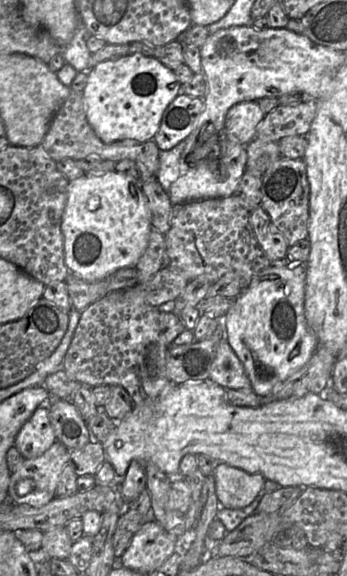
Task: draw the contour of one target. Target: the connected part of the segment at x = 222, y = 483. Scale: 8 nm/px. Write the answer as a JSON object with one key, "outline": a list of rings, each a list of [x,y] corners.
{"outline":[[[225,463],[214,470],[215,492],[220,508],[240,509],[249,505],[263,489],[265,478]]]}

